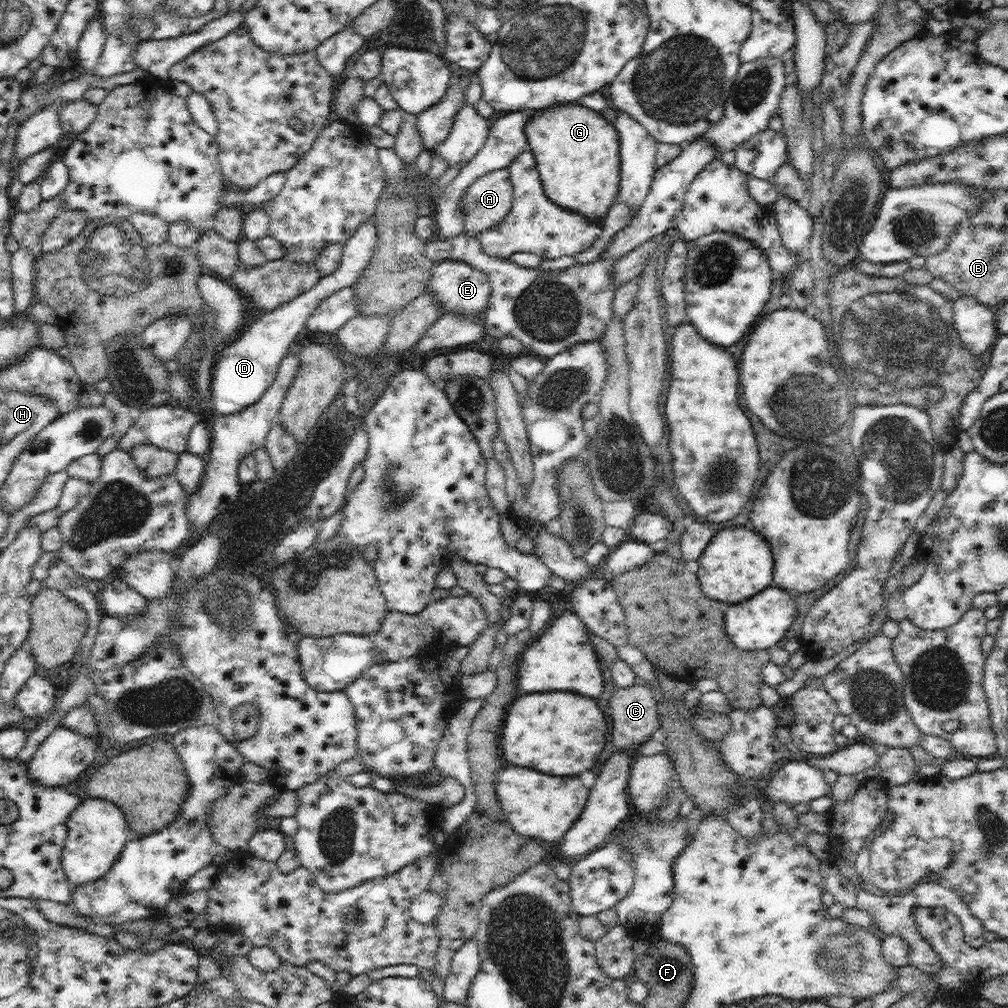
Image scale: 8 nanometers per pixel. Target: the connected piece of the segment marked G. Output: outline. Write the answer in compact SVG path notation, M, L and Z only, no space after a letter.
M579 102L557 103L535 111L524 123L524 132L546 196L593 222L602 222L621 180L619 134L613 123Z

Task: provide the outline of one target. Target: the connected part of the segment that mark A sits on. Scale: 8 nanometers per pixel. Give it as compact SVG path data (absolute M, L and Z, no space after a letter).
M499 169L472 183L460 198L466 235L478 236L502 223L510 213L513 187L509 171Z

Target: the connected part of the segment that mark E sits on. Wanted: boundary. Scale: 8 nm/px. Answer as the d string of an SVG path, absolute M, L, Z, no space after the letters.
M448 258L437 262L430 276L426 292L432 293L432 297L440 303L444 313L454 311L456 314L476 315L487 309L491 285L484 271L474 268L467 262Z

